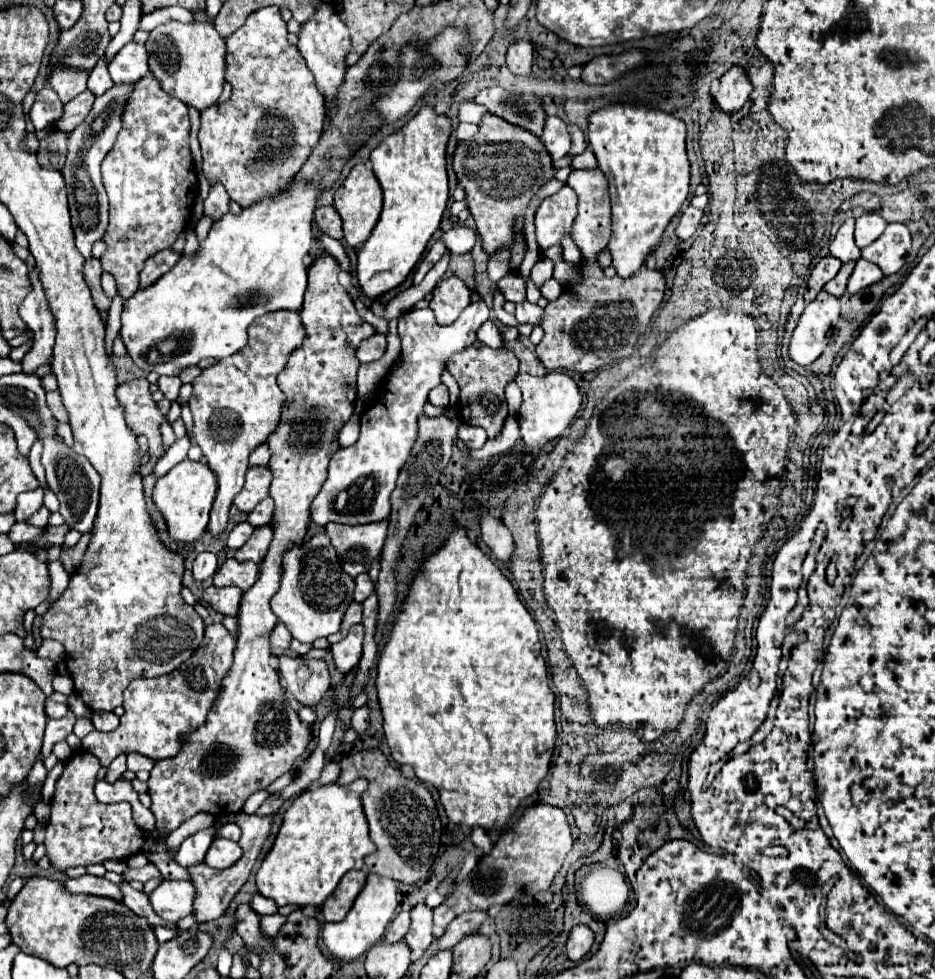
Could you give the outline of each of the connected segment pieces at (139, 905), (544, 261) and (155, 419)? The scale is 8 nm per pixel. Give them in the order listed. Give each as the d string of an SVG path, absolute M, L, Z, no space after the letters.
M122 880L118 886L120 886L120 892L122 892L122 900L124 900L124 904L128 904L130 910L132 910L134 914L140 914L140 916L148 918L148 922L152 922L152 926L162 924L162 926L166 926L166 928L174 928L174 930L176 930L174 924L164 922L162 918L156 918L156 914L152 914L152 906L150 906L148 896L146 896L144 892L134 890L134 888L128 886L128 882L124 882L124 880Z
M540 258L540 260L536 262L536 266L532 268L530 276L532 276L532 280L536 282L536 286L542 286L542 284L552 276L552 272L554 272L554 262L552 262L550 258Z
M146 378L130 380L122 386L118 386L118 398L126 412L128 426L140 436L146 434L148 438L148 454L154 456L160 452L162 436L160 436L160 422L162 414L156 408L156 402L150 394L150 382Z

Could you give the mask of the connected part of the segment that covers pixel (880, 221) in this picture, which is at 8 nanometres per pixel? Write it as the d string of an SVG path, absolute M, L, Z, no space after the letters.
M874 212L856 218L856 232L854 232L856 246L858 246L858 248L864 248L864 246L872 244L876 238L882 236L886 224L888 224L888 222L886 222L882 216L874 214Z

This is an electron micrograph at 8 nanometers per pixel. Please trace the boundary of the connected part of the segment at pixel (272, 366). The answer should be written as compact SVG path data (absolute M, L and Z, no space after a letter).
M286 310L264 314L248 328L248 344L244 350L204 368L192 382L194 390L188 406L194 416L194 428L190 440L200 446L210 468L218 474L218 494L212 504L208 524L208 532L212 536L220 536L226 528L228 510L234 496L244 486L244 474L250 468L250 452L264 444L280 422L284 394L276 378L286 368L288 356L302 344L302 340L304 326L298 314Z

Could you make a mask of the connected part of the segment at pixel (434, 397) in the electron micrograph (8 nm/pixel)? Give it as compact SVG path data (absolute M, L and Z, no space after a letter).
M444 384L436 386L430 394L428 394L428 400L432 406L440 406L440 408L448 408L450 406L450 400L448 400L448 388Z

